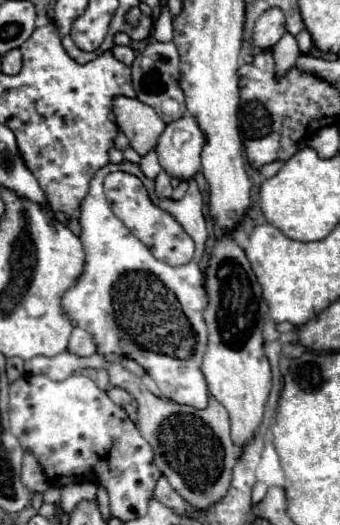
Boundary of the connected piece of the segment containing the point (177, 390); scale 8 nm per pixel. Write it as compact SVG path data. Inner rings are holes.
M123 160L119 164L107 164L107 166L99 168L95 172L95 178L91 180L89 194L81 202L79 224L81 224L79 238L85 248L85 268L83 268L83 274L77 278L75 286L71 286L71 290L67 290L67 294L63 294L63 310L67 310L67 318L71 318L71 324L83 326L83 330L87 330L91 334L91 338L95 338L95 346L99 346L99 350L97 350L99 354L103 354L103 356L105 354L121 354L121 356L131 358L137 364L141 364L145 368L145 372L157 382L157 386L165 398L179 402L179 404L205 408L209 388L207 388L205 376L201 372L201 358L203 358L205 344L207 344L207 326L203 320L203 308L207 306L207 292L203 286L205 280L203 280L203 272L201 272L201 258L205 254L205 242L209 238L209 230L207 230L207 220L203 216L203 196L199 192L197 182L193 178L189 180L189 190L181 200L159 198L155 194L155 182L149 180L141 172L139 164L133 164L127 160ZM113 170L125 170L125 172L139 176L145 182L145 188L151 192L151 198L155 198L163 210L169 210L169 214L173 214L177 218L177 222L189 232L189 236L195 242L195 256L189 264L169 266L165 262L159 262L125 228L125 224L113 216L109 202L103 194L103 178ZM173 288L177 288L177 292L181 292L181 298L189 298L191 302L187 302L187 304L193 304L193 306L183 306L185 302L179 300L179 296Z

